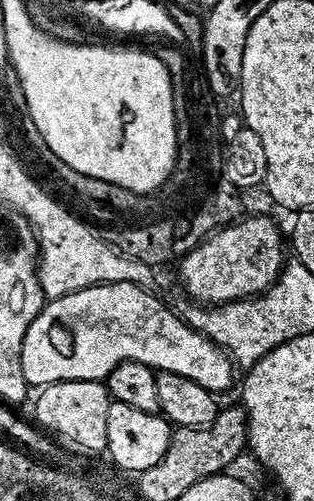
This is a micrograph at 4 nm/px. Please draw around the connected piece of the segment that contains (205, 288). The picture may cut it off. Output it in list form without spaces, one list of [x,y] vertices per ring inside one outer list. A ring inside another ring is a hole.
[[[244,216],[242,219],[233,222],[231,225],[225,225],[221,229],[215,230],[214,233],[202,238],[198,242],[199,246],[196,249],[191,249],[183,257],[183,262],[179,265],[179,277],[183,280],[183,289],[191,296],[192,302],[198,303],[204,307],[209,305],[227,305],[230,301],[244,301],[247,297],[257,297],[267,292],[267,288],[278,279],[279,273],[282,271],[285,264],[285,256],[283,257],[283,245],[285,249],[285,237],[279,234],[279,229],[267,217],[250,217]]]

